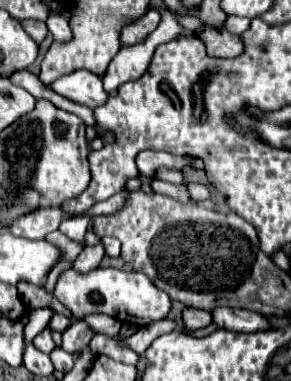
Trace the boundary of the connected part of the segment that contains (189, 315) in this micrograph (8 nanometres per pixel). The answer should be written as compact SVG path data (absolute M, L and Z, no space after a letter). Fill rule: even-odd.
M188 307L184 311L184 325L186 329L190 331L196 331L196 329L204 329L212 323L212 313L210 311L202 311L202 309L194 309L194 307Z

